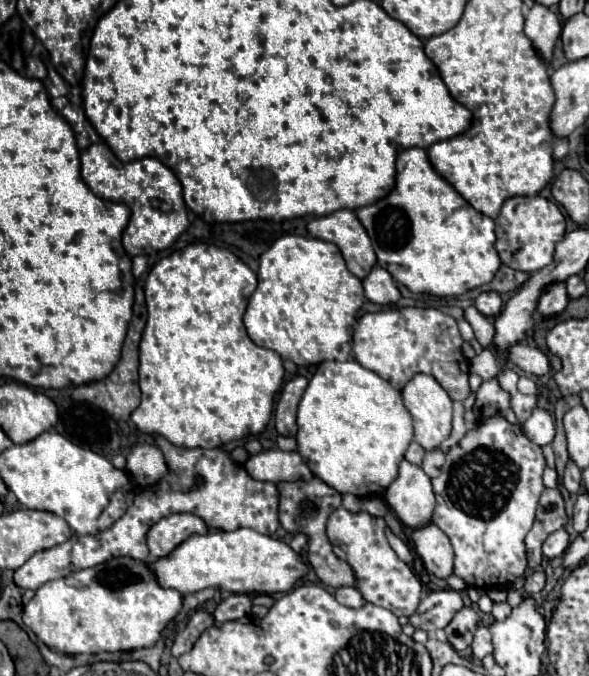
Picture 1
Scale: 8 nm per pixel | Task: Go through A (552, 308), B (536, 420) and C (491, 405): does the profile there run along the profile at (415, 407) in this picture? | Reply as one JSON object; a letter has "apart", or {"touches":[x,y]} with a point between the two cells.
{"A":"apart","B":"apart","C":"apart"}

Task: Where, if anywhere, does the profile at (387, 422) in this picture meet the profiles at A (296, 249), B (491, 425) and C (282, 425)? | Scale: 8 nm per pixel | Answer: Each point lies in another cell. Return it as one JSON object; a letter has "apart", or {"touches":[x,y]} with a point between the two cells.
{"A":{"touches":[334,360]},"B":"apart","C":{"touches":[297,409]}}

